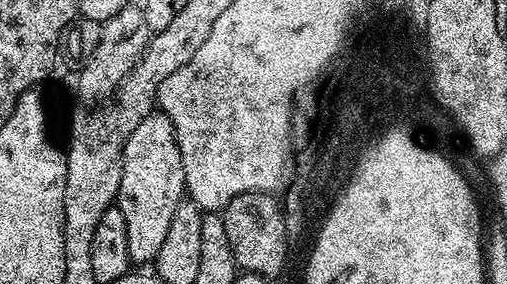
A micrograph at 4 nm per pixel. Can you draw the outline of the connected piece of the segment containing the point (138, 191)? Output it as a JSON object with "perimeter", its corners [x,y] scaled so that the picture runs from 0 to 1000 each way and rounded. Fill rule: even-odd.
{"perimeter":[[[302,394],[256,465],[241,532],[241,648],[233,722],[249,761],[249,873],[256,873],[262,926],[306,926],[312,873],[335,817],[343,732],[365,708],[359,549],[347,504],[343,437],[320,394]]]}

